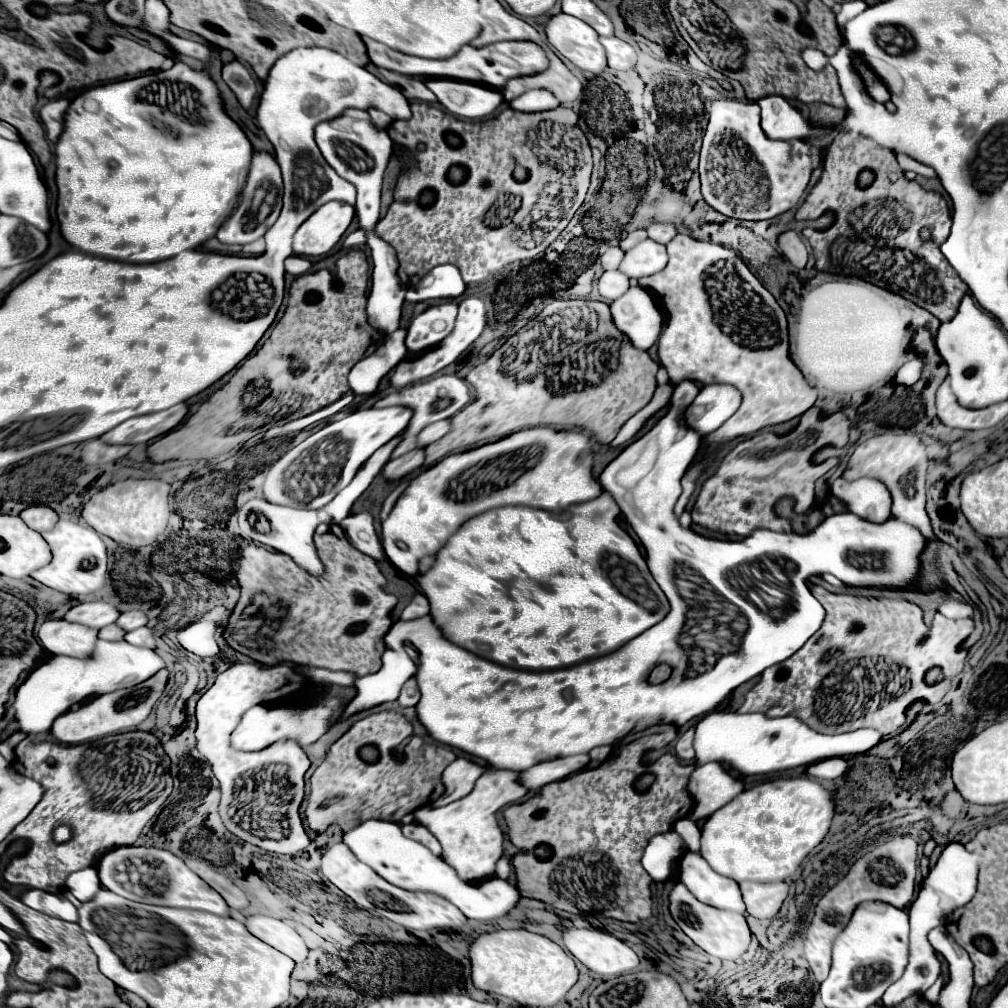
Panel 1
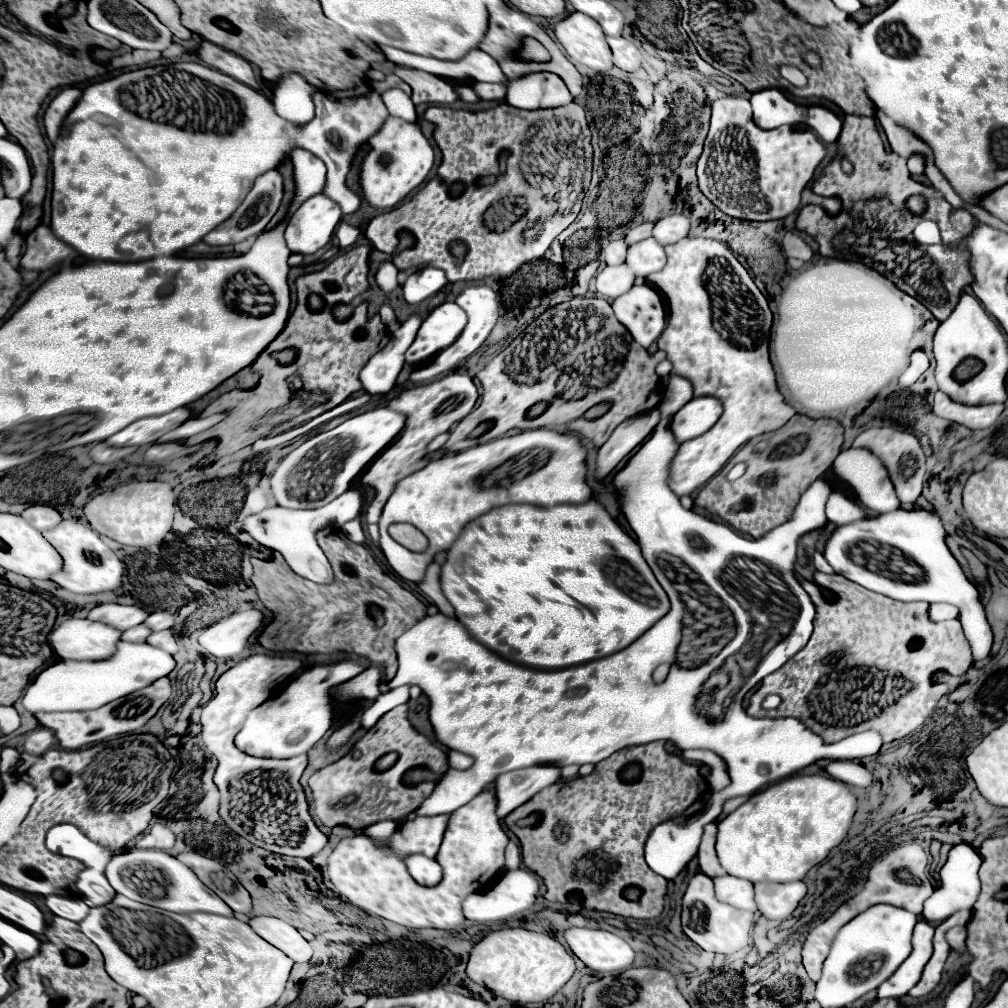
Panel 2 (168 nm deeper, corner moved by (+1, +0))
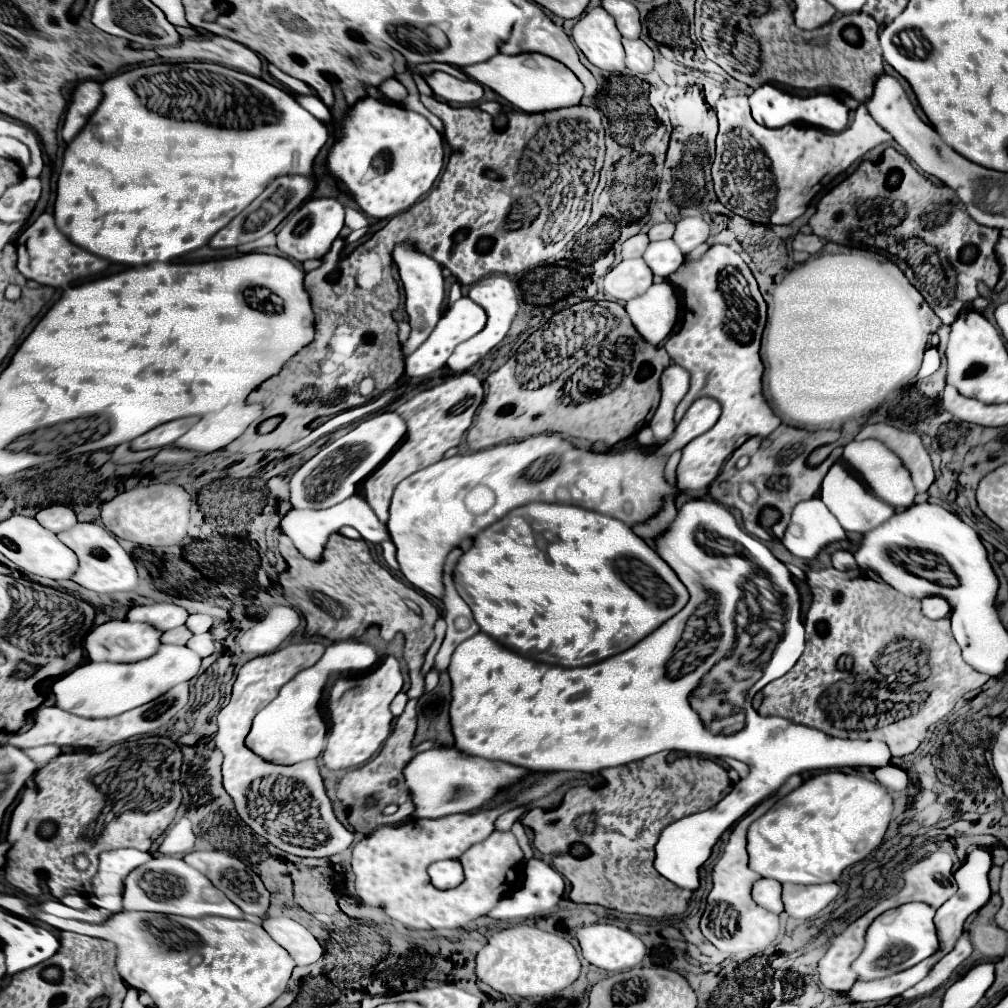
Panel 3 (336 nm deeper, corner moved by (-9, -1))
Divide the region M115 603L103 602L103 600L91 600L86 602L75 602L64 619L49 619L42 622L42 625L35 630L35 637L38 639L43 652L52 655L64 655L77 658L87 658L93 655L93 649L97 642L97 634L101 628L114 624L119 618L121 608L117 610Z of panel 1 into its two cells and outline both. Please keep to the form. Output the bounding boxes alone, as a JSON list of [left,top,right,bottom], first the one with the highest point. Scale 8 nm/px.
[[64,600,121,631],[35,619,98,658]]

